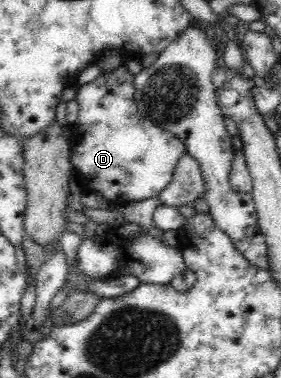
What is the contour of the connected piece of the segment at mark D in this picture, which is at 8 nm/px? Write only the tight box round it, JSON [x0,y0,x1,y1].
[71,65,186,206]

